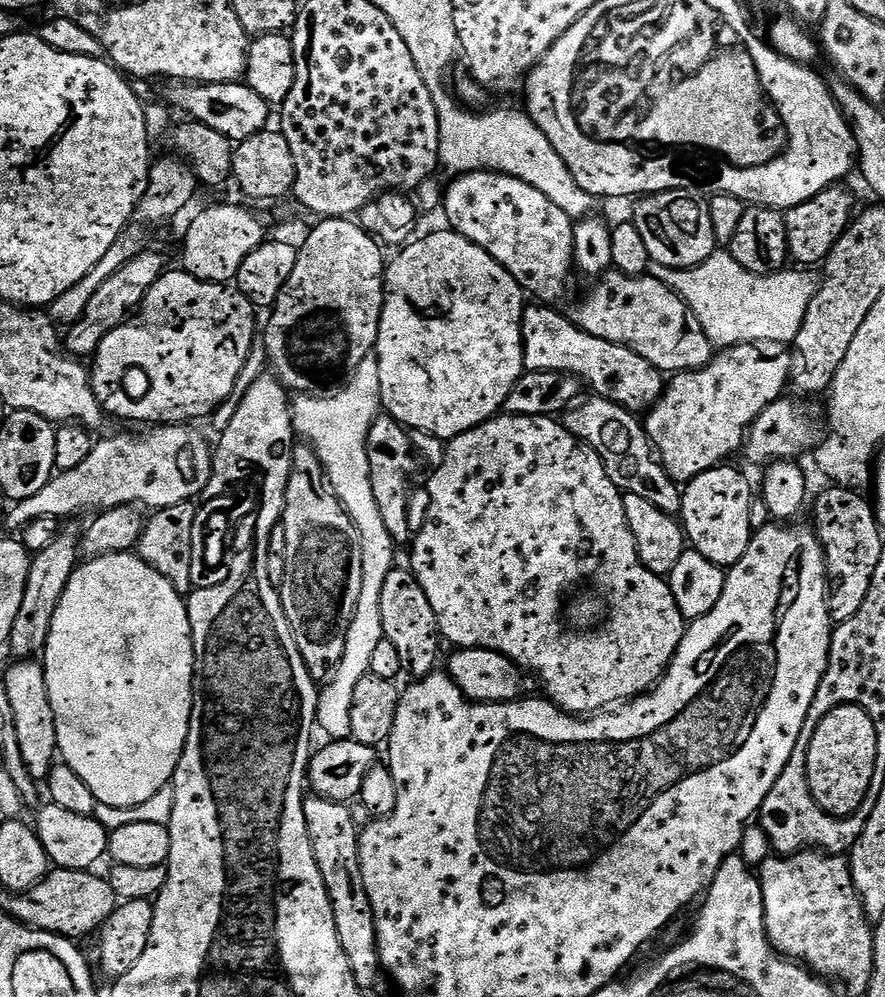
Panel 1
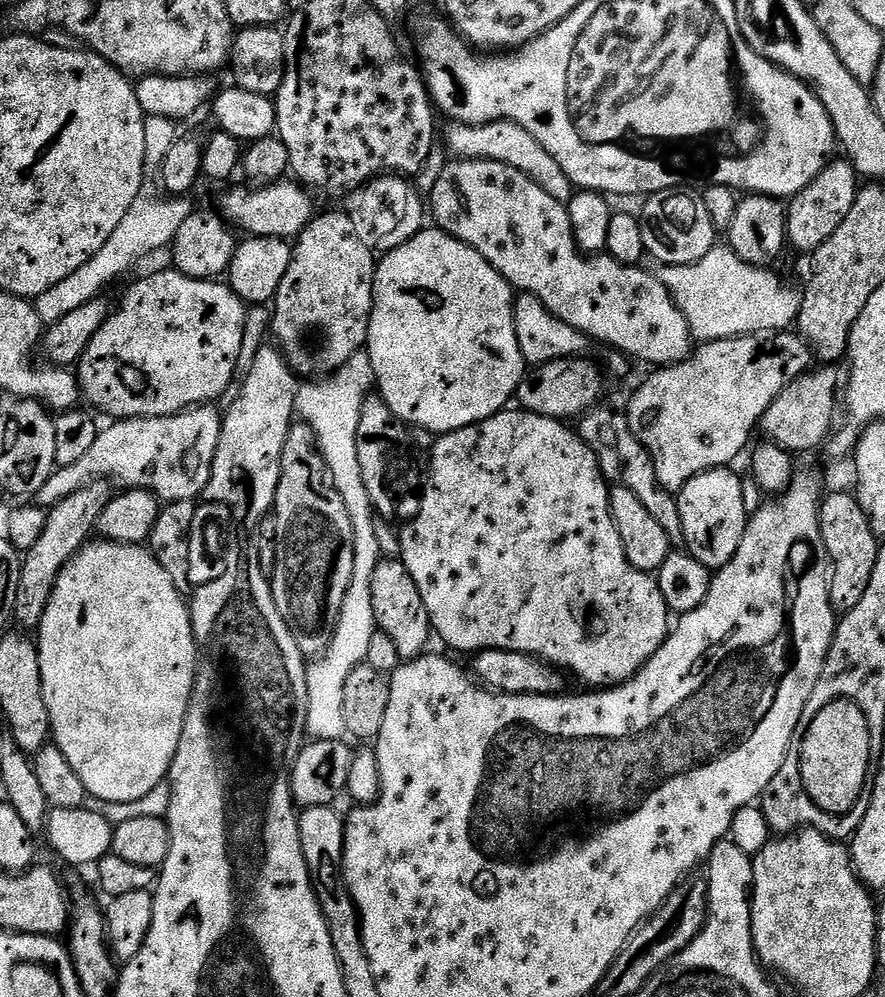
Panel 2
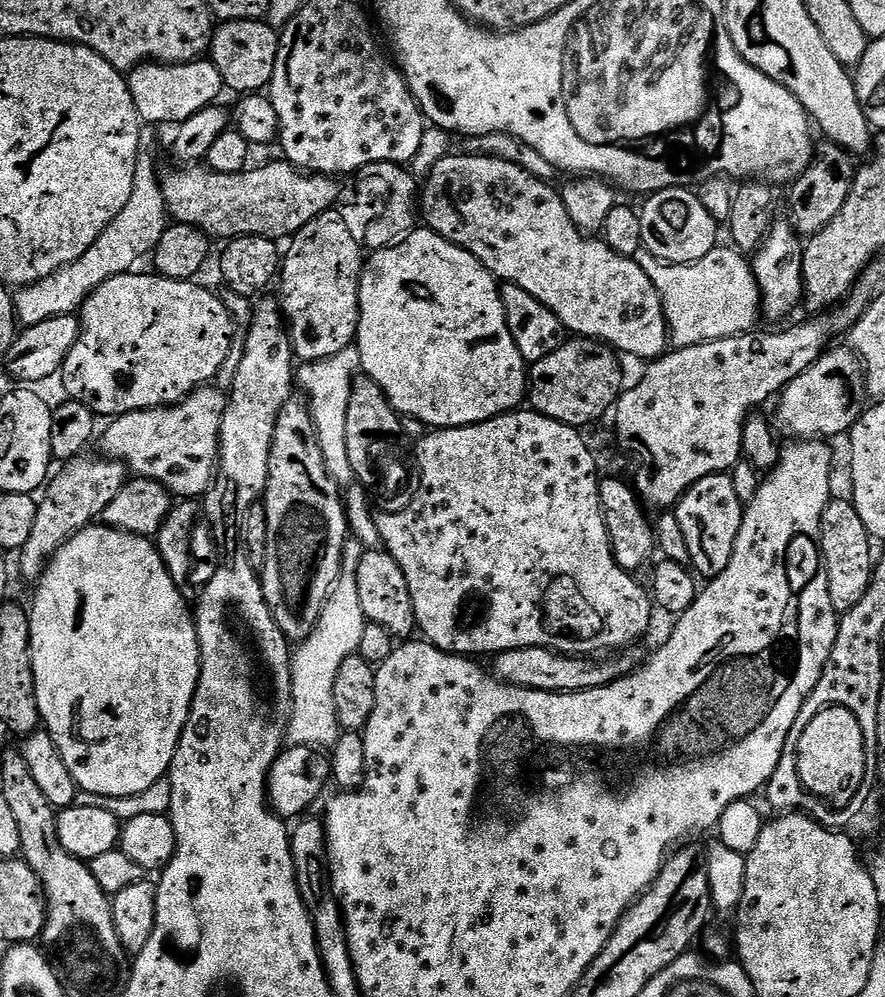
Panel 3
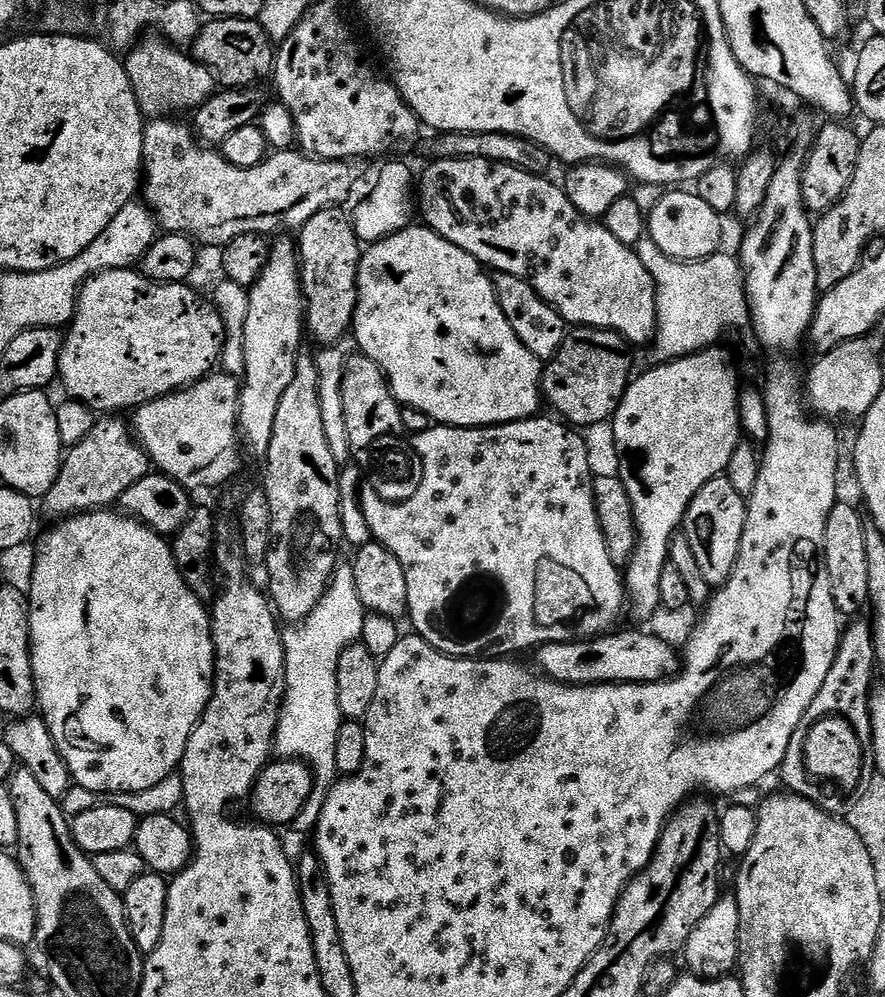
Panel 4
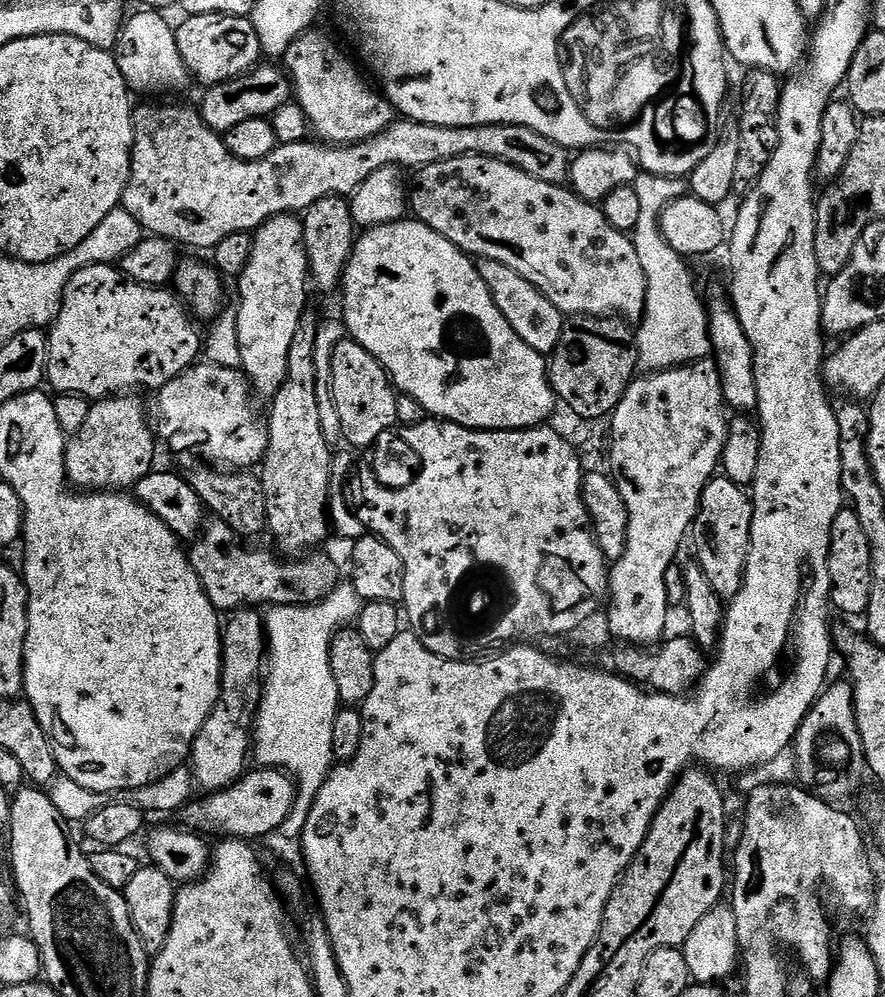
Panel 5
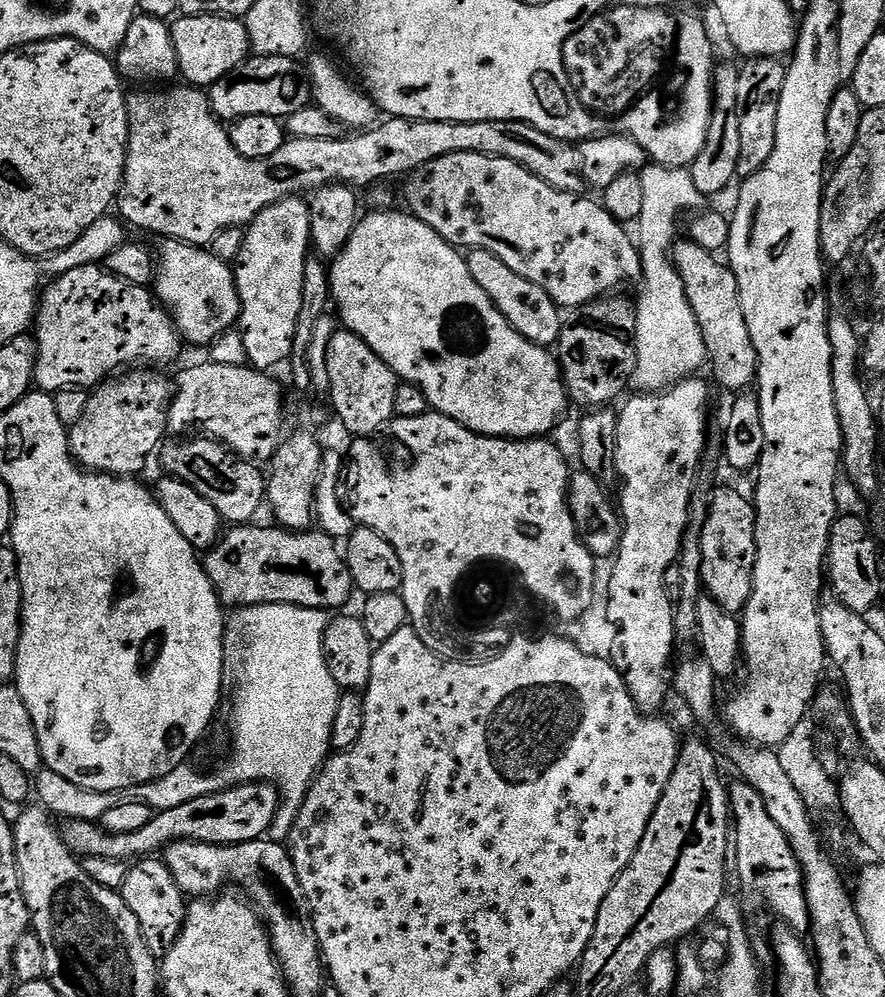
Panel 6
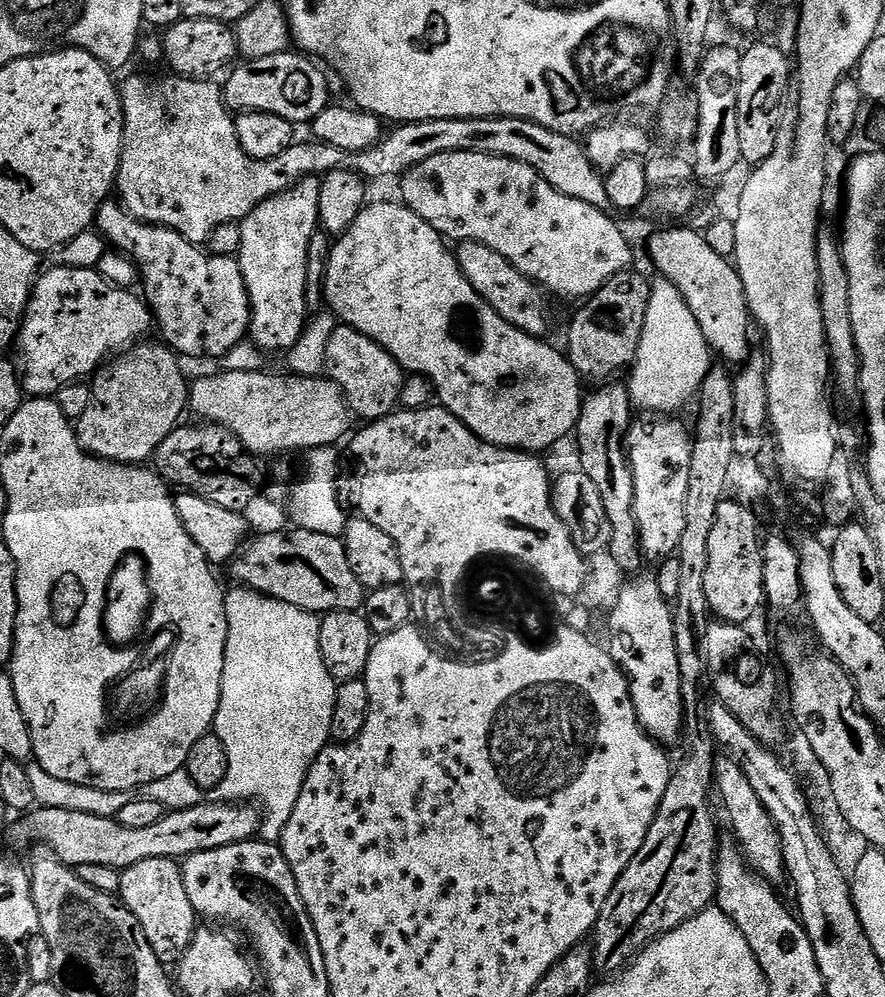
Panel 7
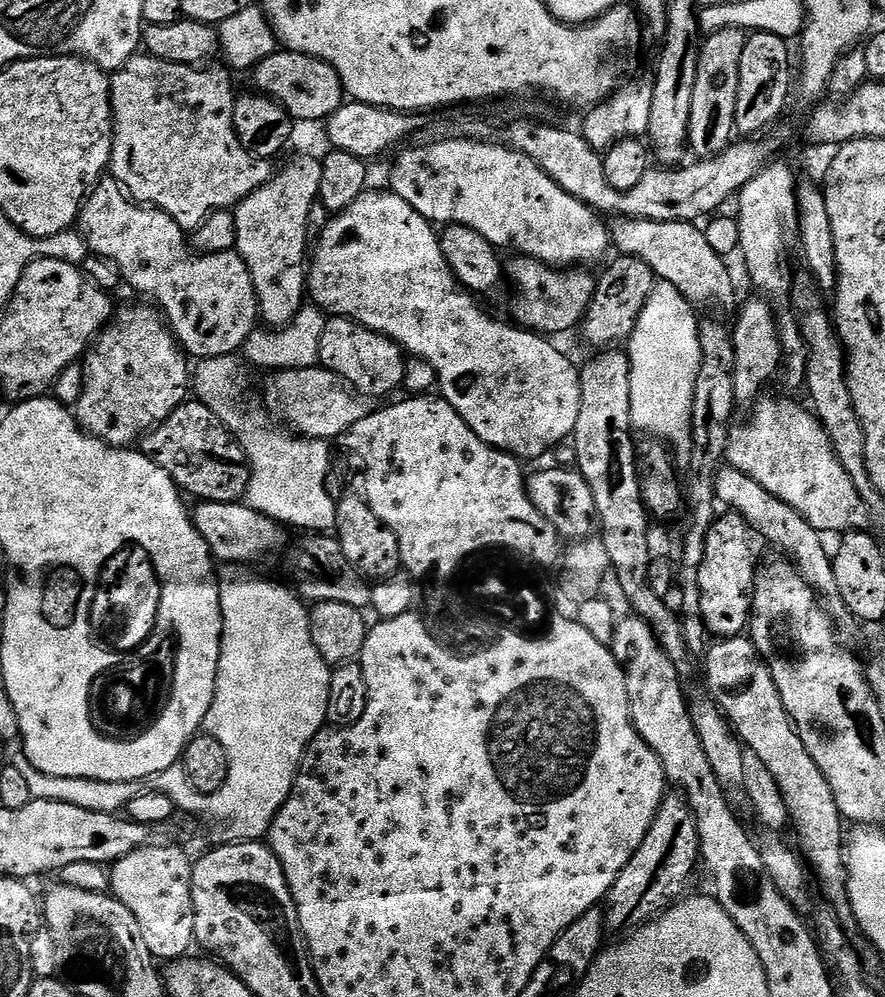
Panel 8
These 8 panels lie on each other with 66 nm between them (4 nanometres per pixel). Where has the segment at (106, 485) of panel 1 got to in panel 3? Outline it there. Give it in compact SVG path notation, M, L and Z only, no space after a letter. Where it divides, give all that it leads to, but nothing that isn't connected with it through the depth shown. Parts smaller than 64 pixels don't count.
M205 386L191 392L179 404L166 408L147 408L130 414L122 414L111 421L108 429L103 429L103 455L110 460L121 460L129 473L145 480L153 480L166 486L173 497L200 498L211 489L214 480L214 469L218 464L218 441L220 438L220 422L224 411L228 409L229 397L224 396L216 386Z

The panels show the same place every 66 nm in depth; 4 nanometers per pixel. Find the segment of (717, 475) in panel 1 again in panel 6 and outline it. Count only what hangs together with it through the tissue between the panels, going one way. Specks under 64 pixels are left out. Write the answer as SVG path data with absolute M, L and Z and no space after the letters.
M720 488L711 493L708 506L708 517L702 526L702 578L704 592L722 606L727 612L743 613L750 602L750 594L754 586L754 562L756 561L756 505L740 492L732 488Z

